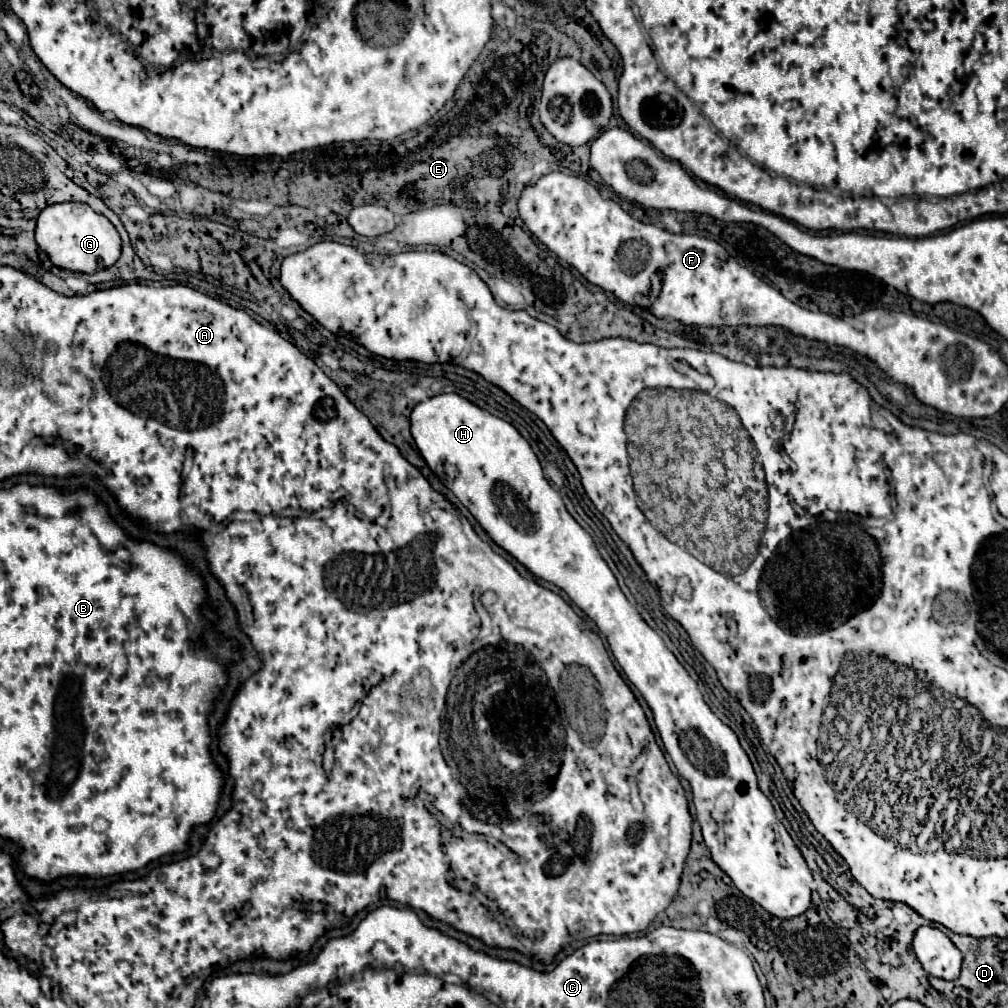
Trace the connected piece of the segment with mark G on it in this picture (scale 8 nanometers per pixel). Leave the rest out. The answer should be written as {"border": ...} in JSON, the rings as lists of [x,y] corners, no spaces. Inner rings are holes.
{"border":[[[79,202],[47,206],[37,218],[35,240],[57,268],[71,272],[93,274],[97,270],[113,266],[121,256],[121,238],[115,226],[103,214],[97,214],[91,206]]]}

